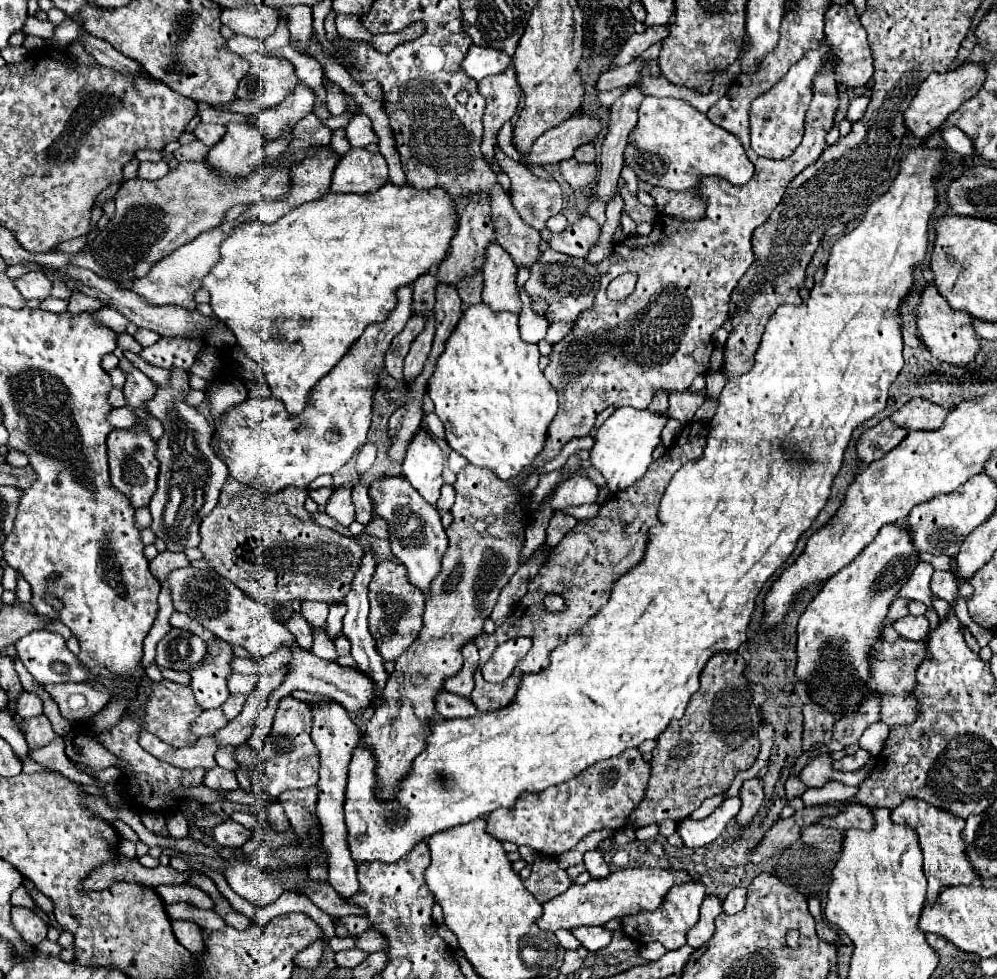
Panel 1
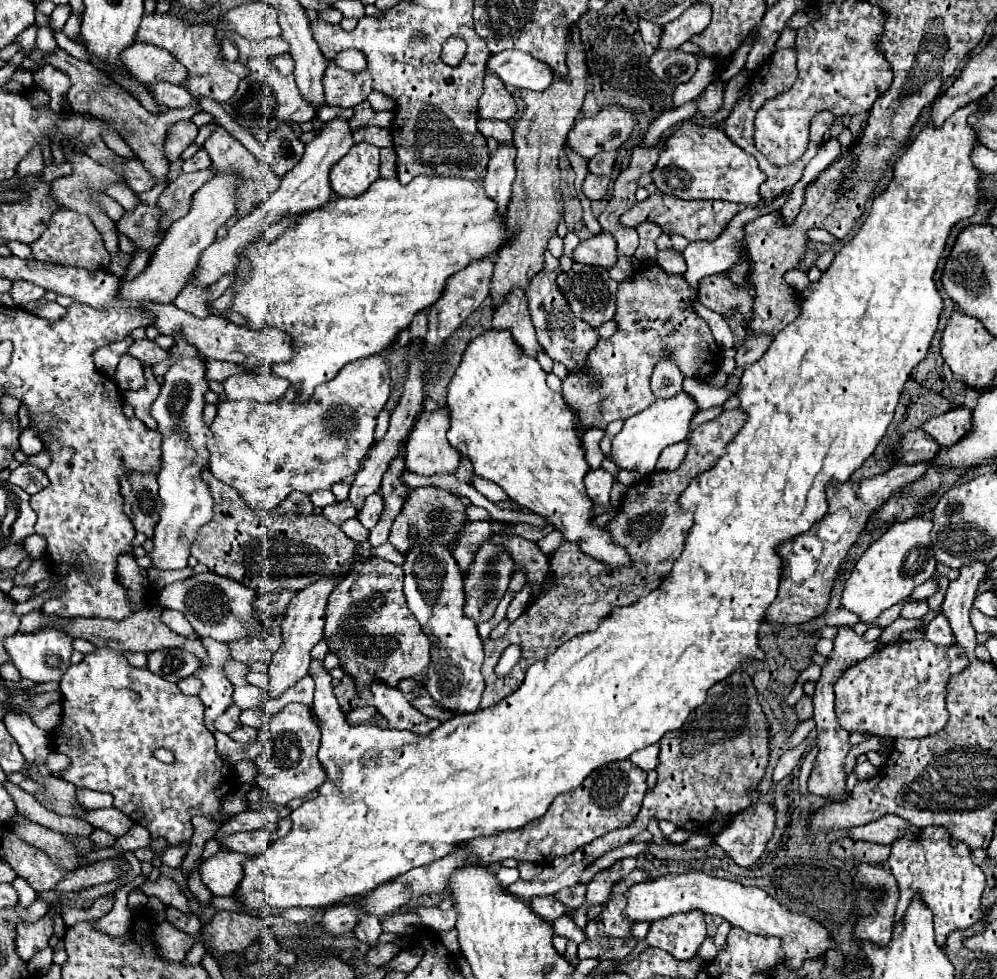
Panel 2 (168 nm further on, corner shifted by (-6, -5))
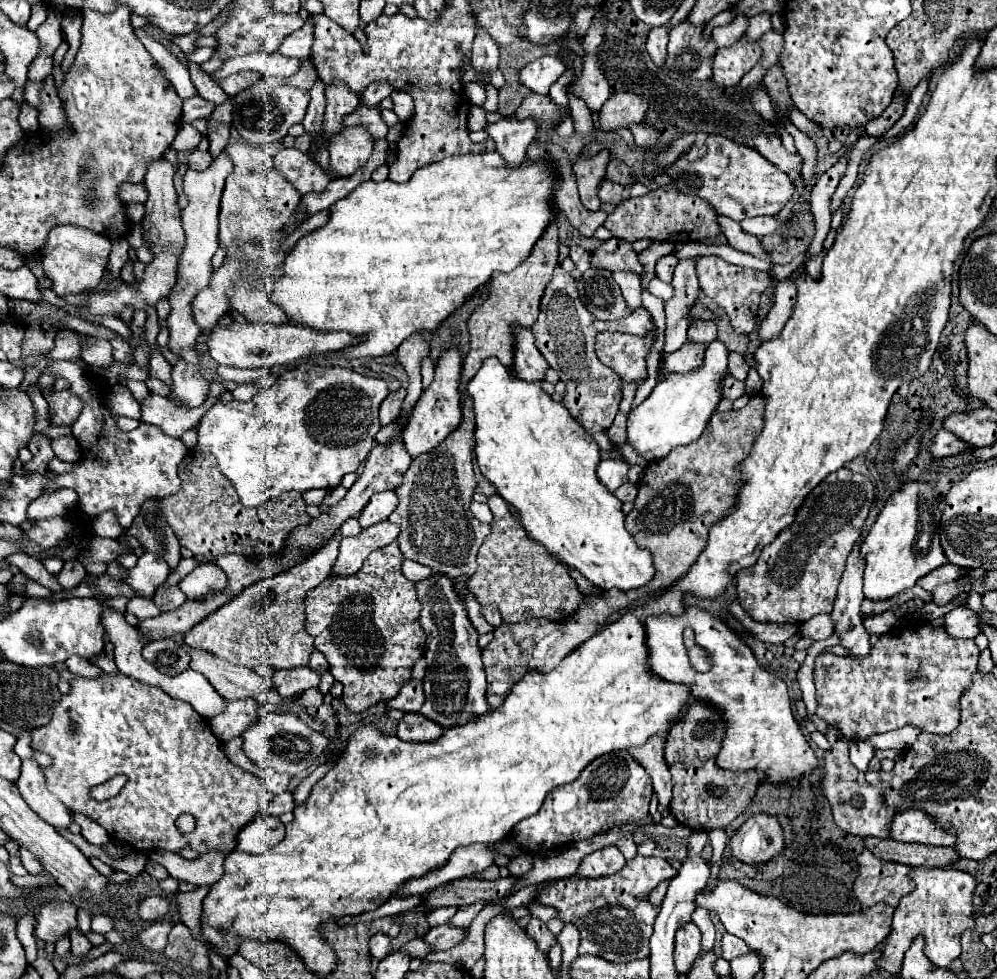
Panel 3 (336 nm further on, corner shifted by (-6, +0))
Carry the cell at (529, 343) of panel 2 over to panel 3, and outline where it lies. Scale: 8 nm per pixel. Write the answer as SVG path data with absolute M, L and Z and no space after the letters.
M515 327L515 371L527 381L543 381L545 369L549 367L545 357L535 345L535 335L529 327Z

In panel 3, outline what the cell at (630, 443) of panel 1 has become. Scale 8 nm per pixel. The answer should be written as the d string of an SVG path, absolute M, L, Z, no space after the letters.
M715 339L707 345L705 365L691 371L691 375L671 373L669 379L655 385L651 395L629 413L627 419L627 443L637 455L647 461L663 459L673 447L693 443L703 433L707 419L715 411L721 393L719 381L727 375L727 347Z

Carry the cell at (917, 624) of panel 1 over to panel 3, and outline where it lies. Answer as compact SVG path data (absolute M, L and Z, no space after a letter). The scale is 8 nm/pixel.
M955 607L949 613L945 613L945 621L943 621L943 629L947 631L947 635L955 637L955 639L973 639L981 633L979 629L979 615L967 607Z

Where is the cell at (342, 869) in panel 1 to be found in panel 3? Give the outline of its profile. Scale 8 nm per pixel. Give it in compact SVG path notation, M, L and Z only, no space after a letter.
M375 933L371 939L369 939L369 951L371 951L371 957L375 959L383 959L387 953L389 953L389 937L385 933Z

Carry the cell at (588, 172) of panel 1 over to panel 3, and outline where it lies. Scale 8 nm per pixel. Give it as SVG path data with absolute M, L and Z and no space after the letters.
M603 179L599 185L599 199L603 203L613 203L613 205L621 203L623 201L623 185L613 183L609 179Z

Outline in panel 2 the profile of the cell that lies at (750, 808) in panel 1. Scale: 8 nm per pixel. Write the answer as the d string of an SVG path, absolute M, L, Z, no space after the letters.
M755 802L745 812L739 812L735 820L715 838L725 854L737 866L751 866L763 854L775 828L775 810L769 804Z

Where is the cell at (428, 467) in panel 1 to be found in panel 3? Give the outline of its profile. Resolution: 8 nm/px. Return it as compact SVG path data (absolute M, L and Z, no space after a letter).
M449 349L443 353L443 357L435 365L435 379L433 383L423 391L421 399L415 405L415 415L411 415L411 423L403 429L403 443L411 457L419 457L431 449L435 449L443 439L447 439L461 423L463 415L463 401L461 401L461 359L457 349Z

